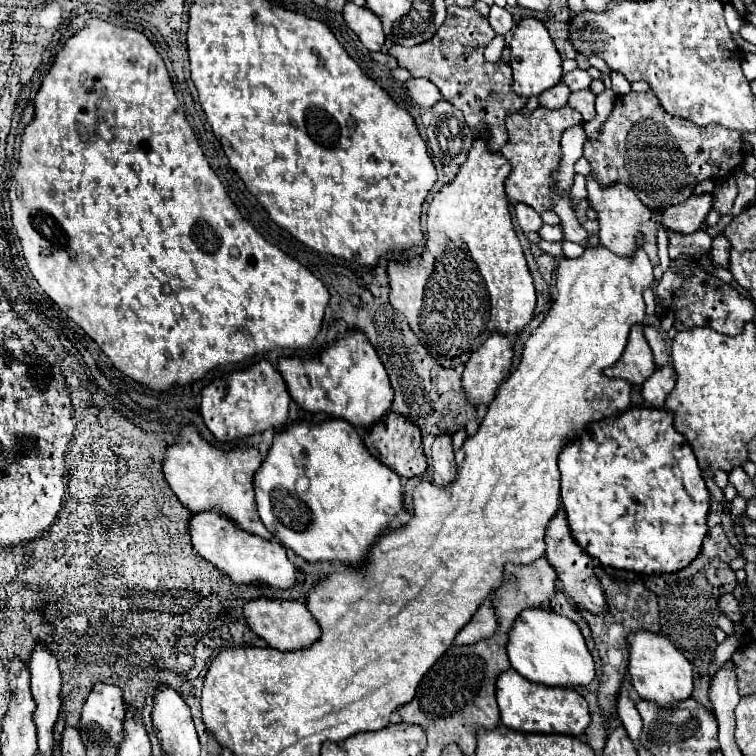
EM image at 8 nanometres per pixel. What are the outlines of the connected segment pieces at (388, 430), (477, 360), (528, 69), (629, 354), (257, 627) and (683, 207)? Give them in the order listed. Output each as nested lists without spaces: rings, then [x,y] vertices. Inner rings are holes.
[[[388,413],[384,415],[374,427],[370,427],[364,435],[364,443],[368,447],[368,451],[384,465],[388,465],[394,473],[398,473],[400,477],[418,477],[426,471],[426,455],[422,449],[422,441],[420,441],[420,431],[416,425],[412,425],[410,421],[406,421],[406,417],[402,415],[394,415]]]
[[[492,333],[486,343],[470,355],[462,373],[462,389],[470,405],[480,407],[494,401],[500,383],[510,375],[512,365],[510,339]]]
[[[534,17],[522,19],[514,29],[510,49],[512,49],[510,67],[512,67],[512,73],[514,73],[514,81],[512,81],[514,93],[528,99],[532,95],[542,95],[544,91],[548,91],[550,87],[560,83],[560,79],[562,79],[562,59],[560,59],[558,49],[554,47],[552,37],[548,35],[546,27],[542,25],[542,21],[534,19]]]
[[[634,325],[628,337],[628,345],[618,359],[618,363],[612,367],[614,377],[622,377],[628,383],[640,387],[652,373],[656,371],[652,349],[644,339],[644,325]]]
[[[256,599],[248,601],[244,605],[244,615],[250,625],[250,629],[268,641],[270,647],[280,649],[280,651],[296,651],[310,647],[320,635],[322,629],[318,627],[318,621],[308,613],[308,607],[300,601],[278,601],[278,599]]]
[[[712,193],[690,195],[690,199],[686,199],[684,203],[664,209],[662,223],[668,231],[676,231],[676,233],[684,233],[684,235],[694,233],[706,221],[708,213],[712,211],[712,205],[714,205]]]

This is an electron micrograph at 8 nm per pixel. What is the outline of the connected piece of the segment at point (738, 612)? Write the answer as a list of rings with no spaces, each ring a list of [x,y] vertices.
[[[722,595],[720,597],[720,611],[728,617],[728,619],[732,619],[732,621],[742,621],[742,609],[740,609],[740,603],[738,603],[738,599],[734,597],[734,595]]]

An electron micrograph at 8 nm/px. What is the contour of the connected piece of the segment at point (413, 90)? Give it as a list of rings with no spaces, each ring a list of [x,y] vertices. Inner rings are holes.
[[[408,79],[406,81],[408,95],[420,105],[420,107],[432,107],[442,99],[438,87],[426,79]]]

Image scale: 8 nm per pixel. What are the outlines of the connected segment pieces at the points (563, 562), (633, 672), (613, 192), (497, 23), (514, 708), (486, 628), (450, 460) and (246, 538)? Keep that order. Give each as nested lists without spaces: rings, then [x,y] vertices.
[[[558,511],[558,515],[548,525],[548,531],[546,531],[546,559],[554,567],[554,571],[558,575],[558,581],[562,585],[562,591],[572,605],[582,607],[582,609],[586,609],[594,615],[604,615],[606,613],[606,595],[604,595],[604,589],[602,589],[598,577],[594,575],[594,559],[588,557],[580,549],[578,543],[574,543],[564,511]]]
[[[638,631],[628,637],[630,643],[630,659],[628,659],[628,675],[630,681],[640,695],[640,699],[652,701],[658,707],[674,707],[678,701],[684,701],[692,695],[692,665],[688,659],[668,641],[664,635]]]
[[[590,173],[586,177],[586,187],[588,187],[588,203],[598,215],[598,223],[600,223],[598,237],[600,237],[600,243],[606,249],[610,249],[612,253],[626,257],[626,255],[630,255],[634,251],[636,233],[642,233],[646,237],[644,251],[648,253],[652,263],[658,265],[658,255],[656,255],[656,229],[658,229],[658,223],[654,221],[652,211],[646,209],[644,203],[636,197],[636,193],[630,187],[626,187],[624,183],[600,185],[594,173]]]
[[[492,5],[492,7],[490,7],[488,21],[490,21],[492,29],[494,29],[496,33],[500,33],[500,35],[504,35],[508,29],[512,29],[512,27],[514,27],[510,11],[508,11],[506,7],[498,7],[498,5]]]
[[[514,669],[502,673],[496,681],[496,699],[500,707],[500,719],[508,729],[522,733],[566,733],[572,737],[580,737],[590,725],[588,703],[576,689],[562,687],[538,687],[534,683],[526,683],[522,675]]]
[[[486,599],[480,609],[476,611],[476,615],[472,617],[472,621],[460,629],[460,633],[456,635],[454,643],[456,645],[470,645],[470,643],[476,643],[480,639],[486,639],[490,635],[496,633],[496,627],[498,627],[498,619],[496,619],[496,613],[494,613],[494,607],[492,607],[492,601]]]
[[[438,435],[432,445],[432,465],[434,465],[434,483],[438,487],[448,487],[456,477],[456,461],[452,451],[450,435]]]
[[[216,511],[196,513],[188,525],[194,549],[212,563],[222,575],[230,577],[236,585],[264,585],[276,589],[292,589],[298,581],[298,569],[286,555],[286,547],[278,541],[266,541],[238,529],[228,517]]]

